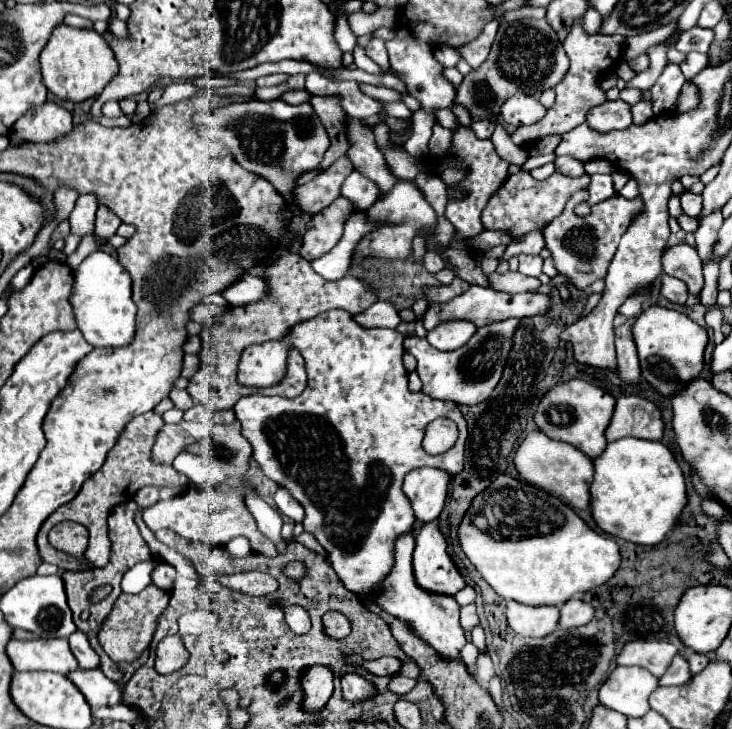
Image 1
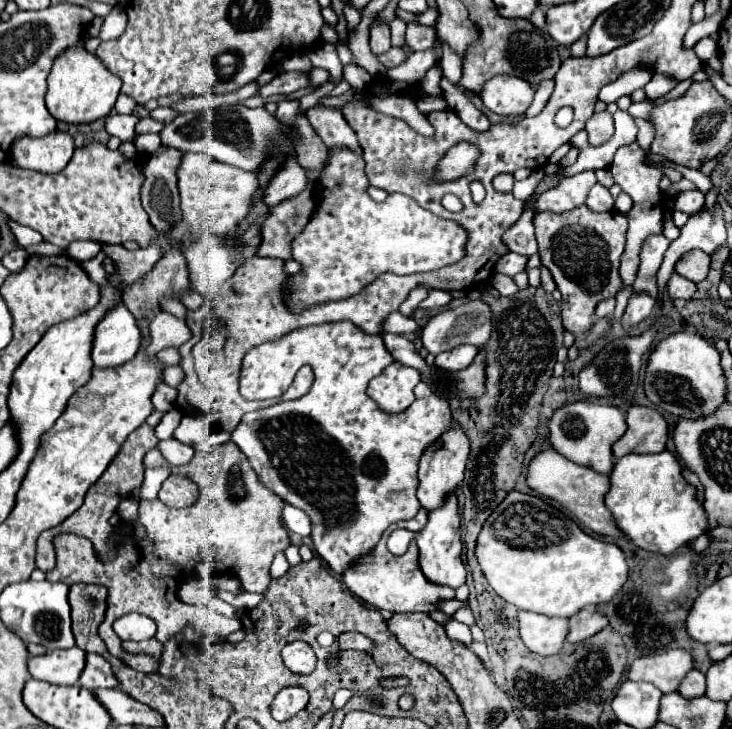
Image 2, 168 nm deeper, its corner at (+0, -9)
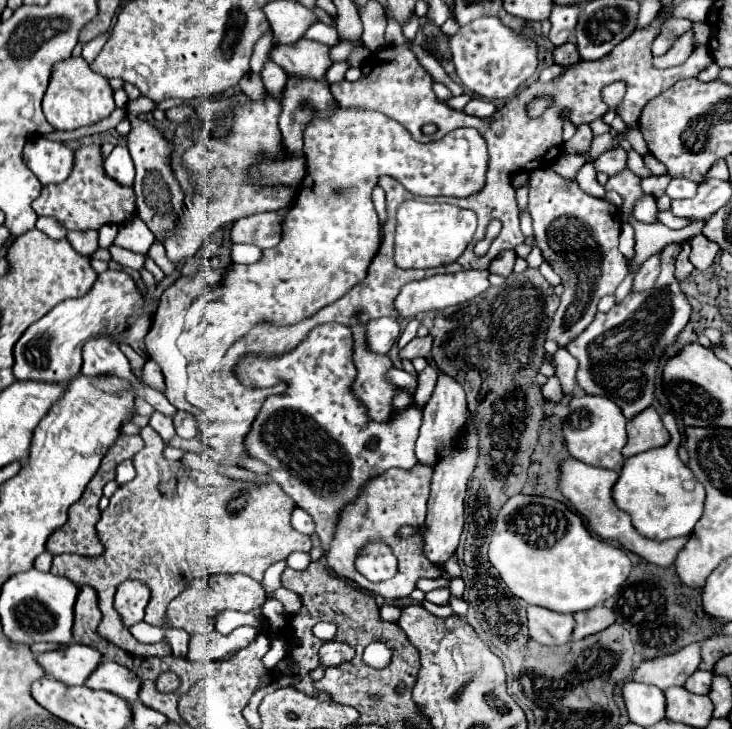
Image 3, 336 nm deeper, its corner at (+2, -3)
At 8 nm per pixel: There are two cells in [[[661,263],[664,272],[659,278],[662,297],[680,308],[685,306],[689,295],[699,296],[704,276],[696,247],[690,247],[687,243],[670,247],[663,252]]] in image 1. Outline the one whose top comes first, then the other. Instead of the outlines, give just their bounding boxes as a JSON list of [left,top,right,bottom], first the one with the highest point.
[[661,243,703,296],[659,274,690,308]]

